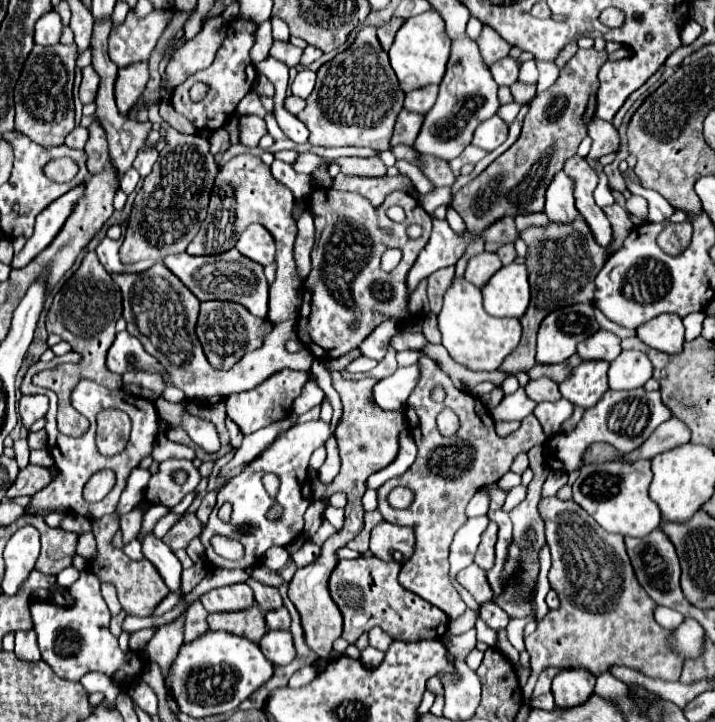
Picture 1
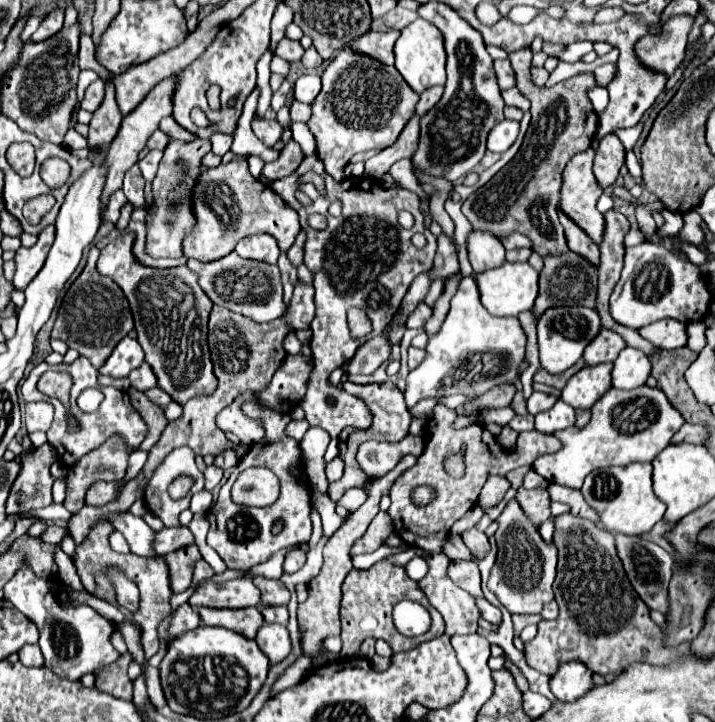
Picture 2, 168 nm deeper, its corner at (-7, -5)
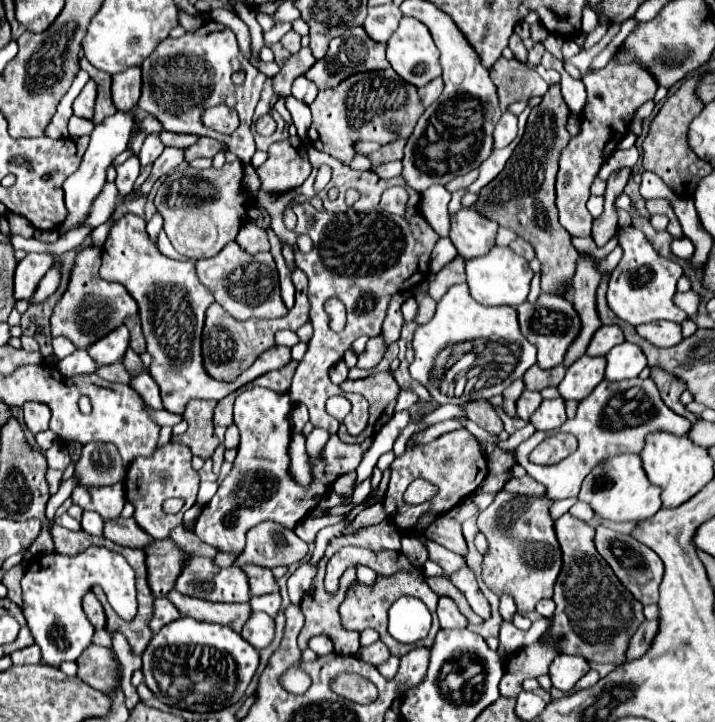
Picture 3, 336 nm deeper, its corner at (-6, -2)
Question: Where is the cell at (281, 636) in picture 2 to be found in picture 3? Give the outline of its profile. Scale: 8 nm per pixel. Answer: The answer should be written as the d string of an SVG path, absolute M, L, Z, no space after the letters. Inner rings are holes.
M252 613L240 635L256 649L264 649L274 639L274 619L266 613Z

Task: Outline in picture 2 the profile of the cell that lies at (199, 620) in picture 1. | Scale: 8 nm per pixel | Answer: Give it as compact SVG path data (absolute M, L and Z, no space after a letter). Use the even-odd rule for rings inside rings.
M189 604L179 606L179 610L173 616L173 624L169 628L169 636L177 638L181 636L181 632L191 632L193 628L201 626L201 616L197 616L197 610Z

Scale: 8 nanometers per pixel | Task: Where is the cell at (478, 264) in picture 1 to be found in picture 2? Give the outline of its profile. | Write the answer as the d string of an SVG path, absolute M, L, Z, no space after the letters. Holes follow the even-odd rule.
M471 232L467 250L473 272L485 272L489 268L499 268L501 264L505 264L505 248L499 238L489 232Z

